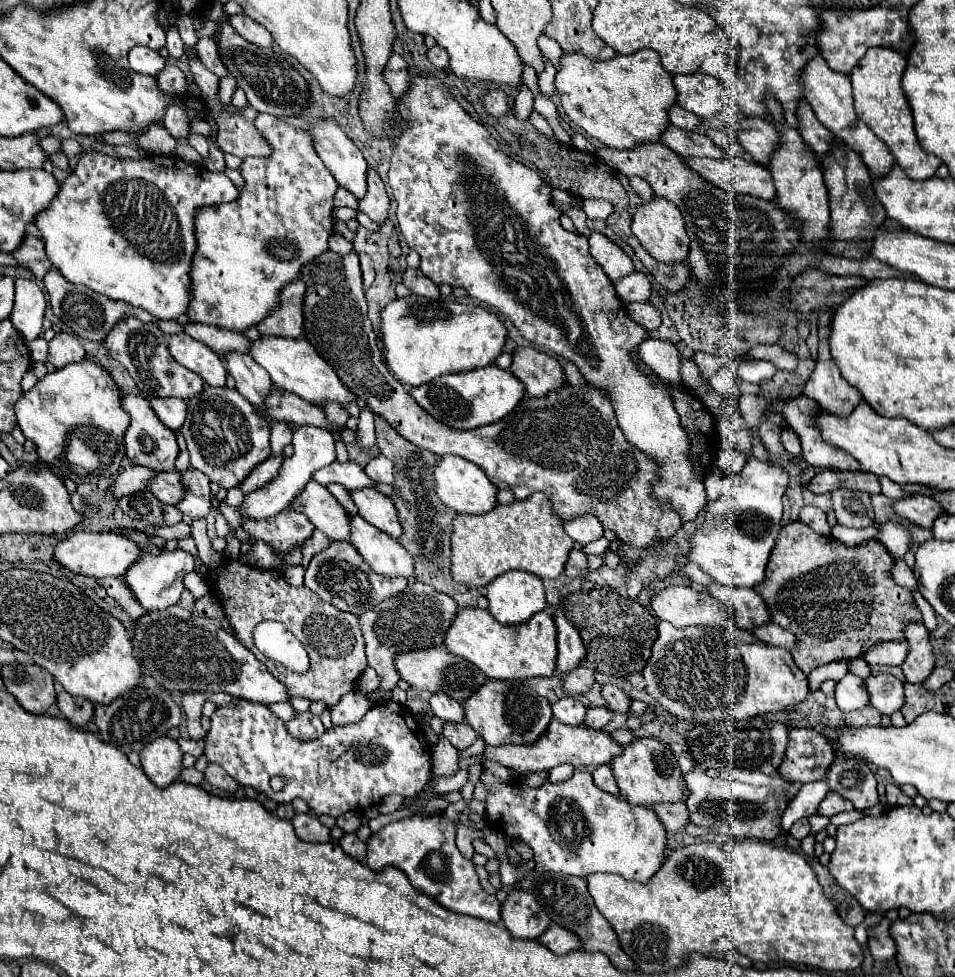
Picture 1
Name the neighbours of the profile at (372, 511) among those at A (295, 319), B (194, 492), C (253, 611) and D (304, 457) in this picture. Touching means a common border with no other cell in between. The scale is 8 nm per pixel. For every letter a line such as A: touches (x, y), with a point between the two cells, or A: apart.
A: apart
B: apart
C: apart
D: apart

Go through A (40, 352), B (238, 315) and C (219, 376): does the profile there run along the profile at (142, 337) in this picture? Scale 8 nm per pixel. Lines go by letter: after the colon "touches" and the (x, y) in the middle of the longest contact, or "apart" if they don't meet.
A: apart
B: apart
C: touches (182, 364)

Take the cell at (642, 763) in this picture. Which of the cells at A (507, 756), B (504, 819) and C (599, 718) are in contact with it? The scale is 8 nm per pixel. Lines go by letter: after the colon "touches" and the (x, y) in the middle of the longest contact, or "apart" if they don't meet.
A: touches (616, 756)
B: touches (632, 803)
C: apart

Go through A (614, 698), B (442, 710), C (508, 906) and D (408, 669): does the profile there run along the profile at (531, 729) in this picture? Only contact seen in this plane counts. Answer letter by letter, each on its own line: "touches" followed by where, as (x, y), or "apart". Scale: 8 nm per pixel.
A: apart
B: touches (463, 711)
C: apart
D: touches (474, 691)

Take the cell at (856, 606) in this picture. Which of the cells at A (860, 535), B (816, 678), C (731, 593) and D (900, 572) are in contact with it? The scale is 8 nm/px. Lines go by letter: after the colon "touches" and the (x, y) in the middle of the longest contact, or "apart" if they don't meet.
A: touches (852, 546)
B: touches (826, 663)
C: touches (764, 603)
D: touches (894, 581)

